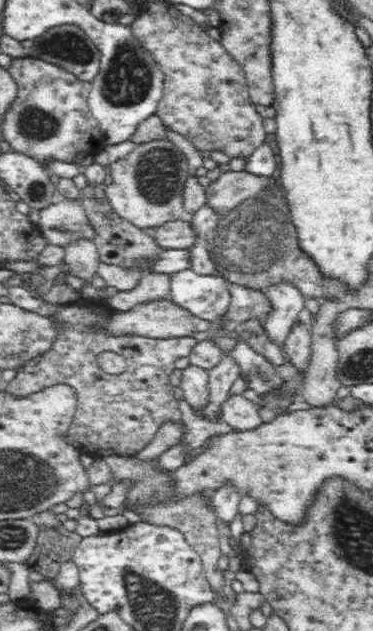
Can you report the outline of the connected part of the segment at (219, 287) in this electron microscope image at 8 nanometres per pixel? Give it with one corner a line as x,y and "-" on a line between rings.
191,267
170,275
170,295
166,300
214,325
226,324
225,335
237,337
232,324
218,315
230,305
230,281
224,275
197,274

